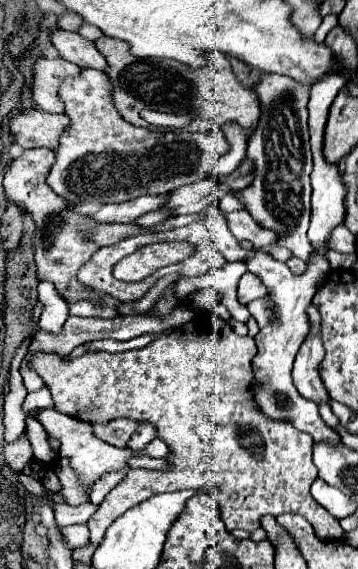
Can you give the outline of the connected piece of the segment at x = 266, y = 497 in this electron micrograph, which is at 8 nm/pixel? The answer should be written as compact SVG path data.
M200 315L178 329L164 331L152 343L142 349L126 353L84 353L78 359L66 359L58 353L36 353L30 365L46 381L54 393L52 399L60 413L82 421L110 421L118 417L146 419L156 427L160 439L170 447L168 459L172 461L170 471L148 471L128 469L126 483L118 485L118 511L96 511L88 519L90 543L100 545L106 529L114 519L124 515L134 505L150 499L158 493L170 493L178 489L201 490L214 495L222 507L222 517L228 531L246 529L254 531L260 527L262 515L298 513L314 527L320 539L340 539L342 527L334 515L310 495L310 485L316 479L316 467L312 463L310 435L298 431L292 423L282 423L262 415L254 403L250 403L250 383L254 383L254 357L256 345L252 337L240 337L234 329L216 315Z

